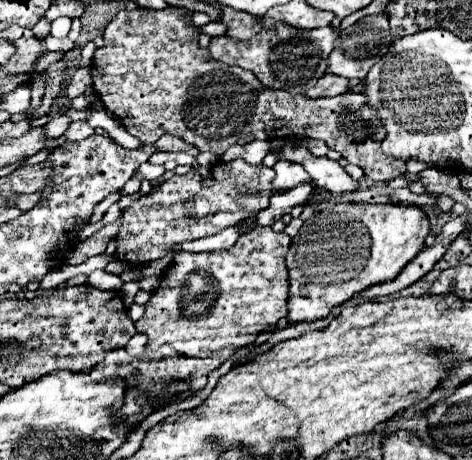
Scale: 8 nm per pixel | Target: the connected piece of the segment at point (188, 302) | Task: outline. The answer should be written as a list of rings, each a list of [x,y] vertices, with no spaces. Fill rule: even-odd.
[[[271,226],[255,228],[249,234],[239,236],[239,240],[229,250],[219,252],[177,252],[171,266],[185,266],[185,274],[181,272],[165,272],[161,276],[159,288],[151,294],[149,302],[145,304],[145,314],[135,322],[137,332],[149,338],[149,346],[163,346],[171,344],[177,354],[181,356],[195,356],[195,358],[209,358],[219,356],[221,360],[231,360],[233,354],[253,344],[257,334],[267,330],[269,326],[277,324],[281,318],[287,316],[287,300],[289,300],[289,278],[285,266],[285,254],[289,250],[291,238],[283,232],[277,234]],[[203,294],[209,294],[209,304],[203,304]]]

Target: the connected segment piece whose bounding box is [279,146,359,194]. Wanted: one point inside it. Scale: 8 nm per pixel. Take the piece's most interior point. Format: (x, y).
(327, 174)

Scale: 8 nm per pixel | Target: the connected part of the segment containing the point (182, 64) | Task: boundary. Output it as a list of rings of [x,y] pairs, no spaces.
[[[137,6],[133,10],[121,10],[105,28],[103,40],[105,46],[97,48],[93,56],[93,88],[101,96],[105,110],[119,118],[123,128],[137,136],[143,144],[153,144],[161,136],[173,134],[197,146],[201,152],[207,150],[215,156],[223,156],[229,146],[247,144],[253,140],[315,138],[323,140],[331,150],[337,150],[347,162],[361,166],[369,181],[389,182],[407,172],[405,160],[383,154],[381,142],[387,136],[385,124],[381,124],[381,118],[367,104],[363,94],[345,92],[333,98],[309,98],[305,94],[289,94],[283,90],[265,88],[251,72],[213,60],[209,50],[199,46],[199,30],[191,18],[185,18],[185,8],[169,6],[165,10],[151,10]]]

